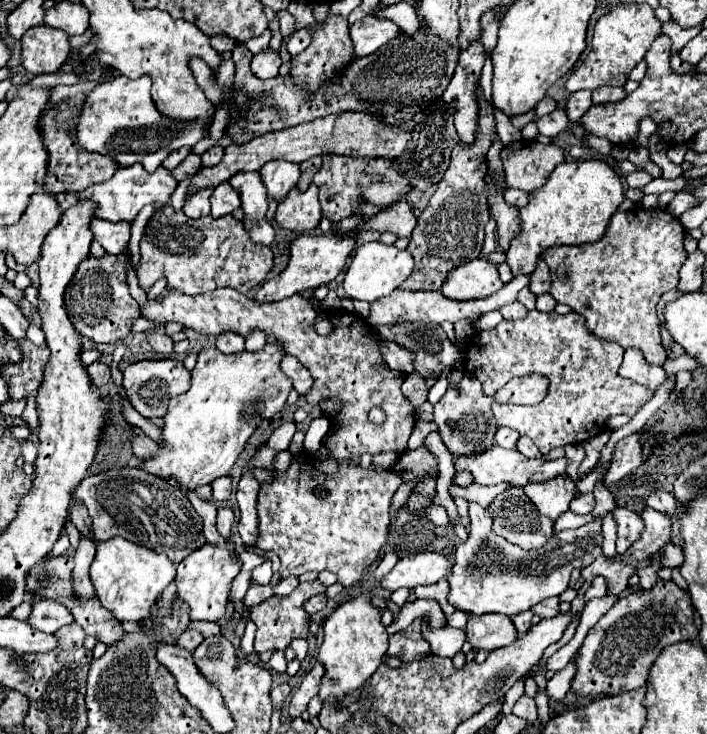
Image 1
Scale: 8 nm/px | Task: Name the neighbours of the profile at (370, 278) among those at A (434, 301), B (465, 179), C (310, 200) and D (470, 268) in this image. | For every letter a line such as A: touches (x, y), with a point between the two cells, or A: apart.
A: touches (385, 296)
B: touches (412, 268)
C: apart
D: apart

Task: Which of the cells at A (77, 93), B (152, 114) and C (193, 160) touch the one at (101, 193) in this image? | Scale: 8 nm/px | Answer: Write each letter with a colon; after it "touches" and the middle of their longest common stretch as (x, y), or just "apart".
A: touches (98, 182)
B: touches (142, 165)
C: touches (173, 176)

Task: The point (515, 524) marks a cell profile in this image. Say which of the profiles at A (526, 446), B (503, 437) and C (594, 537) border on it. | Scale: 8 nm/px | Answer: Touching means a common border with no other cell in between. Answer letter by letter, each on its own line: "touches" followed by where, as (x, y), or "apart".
A: apart
B: apart
C: touches (512, 542)

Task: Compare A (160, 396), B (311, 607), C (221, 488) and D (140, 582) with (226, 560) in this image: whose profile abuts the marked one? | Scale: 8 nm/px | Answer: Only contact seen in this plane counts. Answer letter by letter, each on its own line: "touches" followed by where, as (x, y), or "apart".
A: apart
B: apart
C: apart
D: touches (175, 573)

